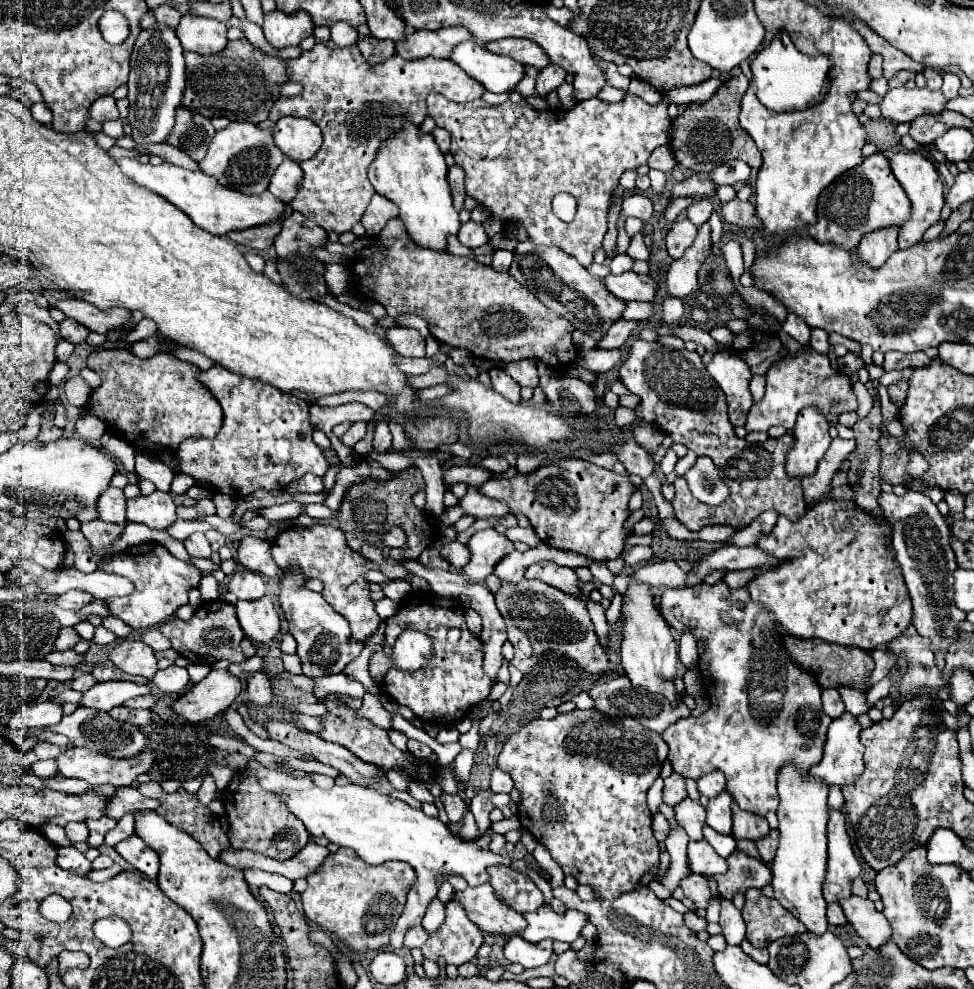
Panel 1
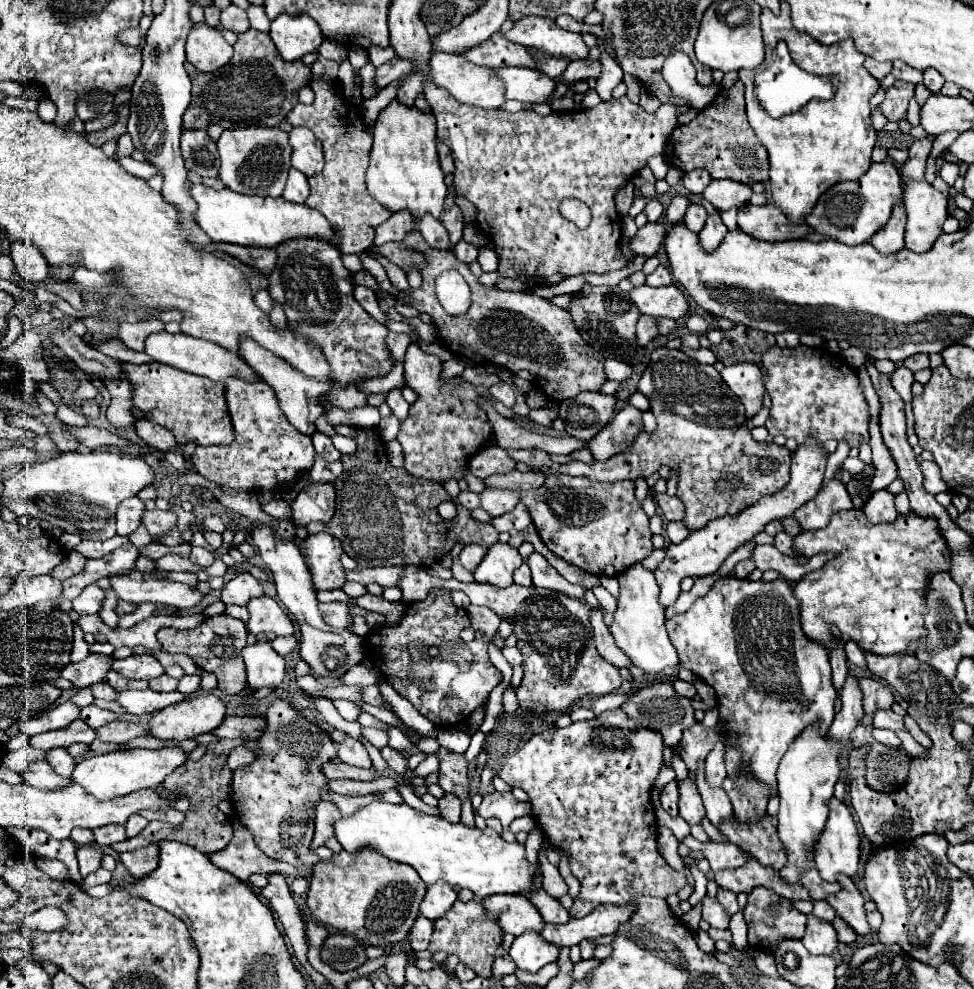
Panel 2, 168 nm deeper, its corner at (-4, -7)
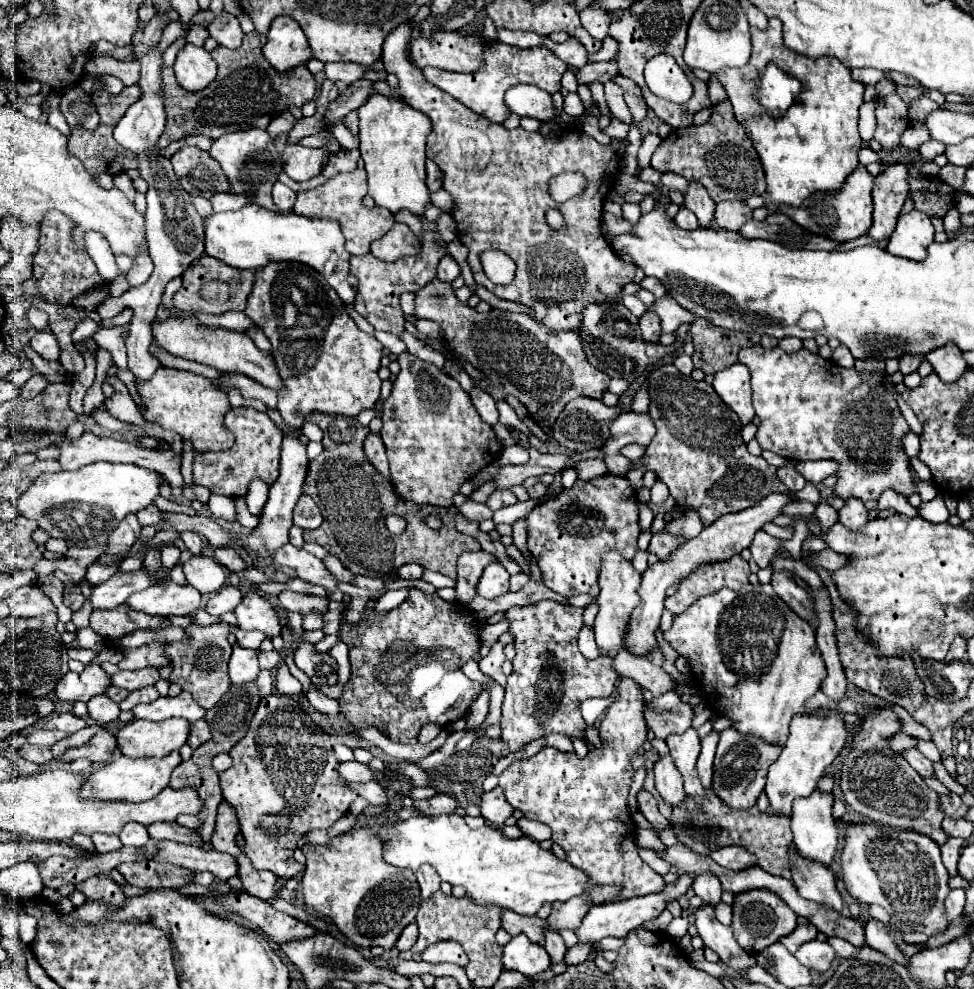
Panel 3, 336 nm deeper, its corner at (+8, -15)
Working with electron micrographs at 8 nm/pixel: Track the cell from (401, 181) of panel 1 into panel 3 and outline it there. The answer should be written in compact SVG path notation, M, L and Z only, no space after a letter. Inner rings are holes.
M370 96L364 106L358 108L360 116L360 152L366 162L368 194L376 206L390 210L392 214L408 210L422 216L430 204L430 192L426 188L426 136L432 130L428 116L416 112L406 102L390 96Z

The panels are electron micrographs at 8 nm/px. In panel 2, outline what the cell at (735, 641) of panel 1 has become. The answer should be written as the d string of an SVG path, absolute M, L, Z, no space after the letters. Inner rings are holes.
M720 578L708 590L706 596L700 596L692 608L684 614L676 614L666 622L670 640L680 656L680 666L688 668L696 676L700 676L706 684L716 690L720 704L720 724L714 730L704 728L704 724L696 722L692 728L684 732L682 746L684 752L680 758L686 762L690 774L694 774L696 764L710 754L718 740L728 738L728 730L738 734L738 744L726 748L726 770L728 776L736 776L736 772L748 760L754 776L768 784L770 794L776 794L776 770L786 754L790 742L812 722L820 722L824 730L830 728L834 718L834 700L838 698L832 686L832 670L828 662L828 650L822 644L808 640L800 628L800 602L796 600L792 586L786 580L778 578L772 582L752 582L752 580L734 580Z

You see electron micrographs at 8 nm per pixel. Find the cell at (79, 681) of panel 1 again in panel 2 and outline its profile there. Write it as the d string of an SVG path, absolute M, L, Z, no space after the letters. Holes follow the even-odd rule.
M100 682L100 684L94 684L92 686L92 694L96 698L102 698L102 700L116 700L116 690L112 686L108 686L106 682Z

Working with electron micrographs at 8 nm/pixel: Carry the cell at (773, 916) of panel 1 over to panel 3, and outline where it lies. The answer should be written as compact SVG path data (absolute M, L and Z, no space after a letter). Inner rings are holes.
M742 892L734 898L734 920L732 920L732 932L738 944L750 952L758 954L766 946L774 944L778 938L788 936L798 924L796 924L796 912L792 912L778 896L772 896L772 892Z

